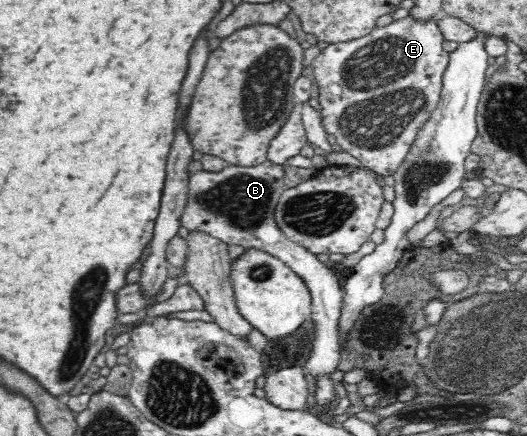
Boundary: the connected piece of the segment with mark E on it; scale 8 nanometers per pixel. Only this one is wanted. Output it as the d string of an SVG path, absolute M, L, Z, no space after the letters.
M407 16L382 29L376 27L360 39L329 44L312 61L312 75L319 88L320 116L325 132L335 137L343 151L382 176L393 175L407 159L420 128L430 119L431 111L441 99L443 72L449 66L450 53L443 49L445 39L436 21L416 21L414 17Z

